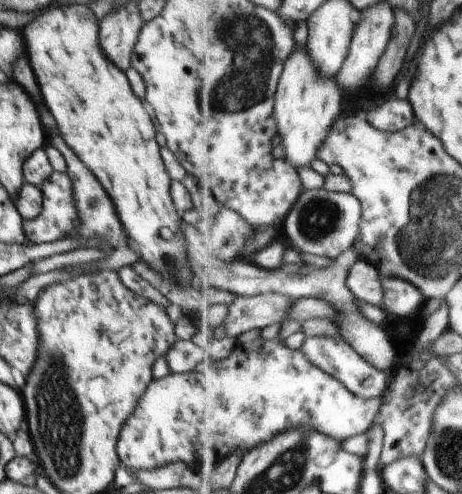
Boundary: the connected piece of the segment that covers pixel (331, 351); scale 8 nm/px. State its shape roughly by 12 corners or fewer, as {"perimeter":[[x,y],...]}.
{"perimeter":[[307,337],[316,366],[367,399],[387,394],[393,377],[340,337]]}

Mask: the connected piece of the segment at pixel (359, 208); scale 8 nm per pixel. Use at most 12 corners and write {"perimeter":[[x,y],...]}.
{"perimeter":[[305,189],[285,220],[296,250],[337,259],[356,246],[353,192]]}

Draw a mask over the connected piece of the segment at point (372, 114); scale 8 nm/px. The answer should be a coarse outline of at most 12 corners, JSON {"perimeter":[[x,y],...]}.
{"perimeter":[[397,96],[367,112],[381,131],[412,125],[415,108]]}

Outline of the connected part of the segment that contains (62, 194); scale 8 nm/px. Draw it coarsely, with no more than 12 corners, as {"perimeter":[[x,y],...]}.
{"perimeter":[[54,171],[39,188],[40,214],[23,221],[32,245],[74,234],[73,182]]}

